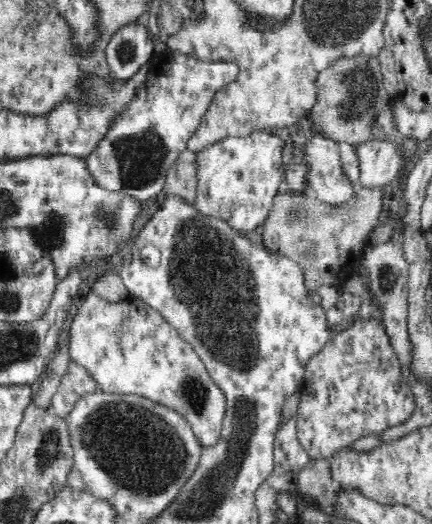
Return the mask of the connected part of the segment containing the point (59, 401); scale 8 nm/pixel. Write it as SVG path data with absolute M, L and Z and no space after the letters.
M70 360L52 397L50 410L66 417L82 397L96 391L97 386L92 382L92 377L86 368Z

